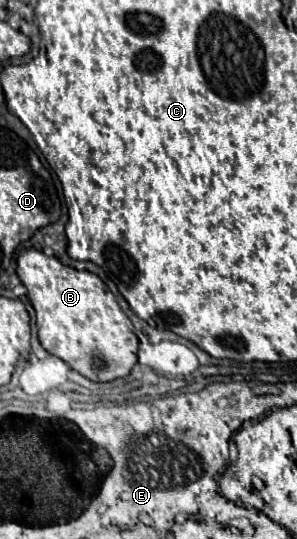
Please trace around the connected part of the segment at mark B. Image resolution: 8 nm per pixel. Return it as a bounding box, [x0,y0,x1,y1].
[16,248,138,382]

